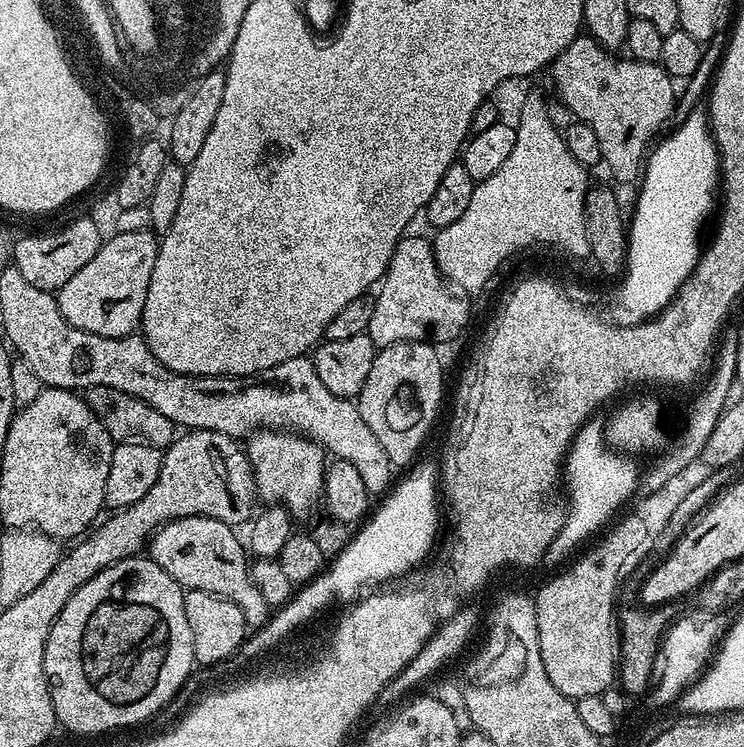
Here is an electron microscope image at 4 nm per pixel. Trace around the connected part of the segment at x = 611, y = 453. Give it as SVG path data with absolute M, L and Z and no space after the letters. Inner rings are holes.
M594 416L580 428L572 440L562 469L562 482L568 496L565 519L562 530L550 542L543 555L543 567L548 566L551 570L561 567L569 559L570 552L575 553L584 540L592 535L595 537L618 514L616 512L624 502L635 495L640 468L629 458L629 455L609 446L604 418L602 420L599 416Z

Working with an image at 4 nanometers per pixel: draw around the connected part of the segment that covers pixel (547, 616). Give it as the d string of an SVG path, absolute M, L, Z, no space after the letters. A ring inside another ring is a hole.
M629 514L625 520L619 520L617 519L595 541L597 544L585 556L577 555L576 561L573 559L567 567L557 571L555 573L557 576L553 580L546 581L541 586L540 593L535 593L534 596L542 666L546 666L546 674L550 678L550 682L554 682L558 691L563 696L572 697L573 701L583 696L603 696L607 688L613 687L618 676L620 626L618 623L618 607L616 608L616 591L620 588L620 575L623 574L628 559L631 556L638 555L643 550L644 543L649 543L650 540L645 523L635 514Z

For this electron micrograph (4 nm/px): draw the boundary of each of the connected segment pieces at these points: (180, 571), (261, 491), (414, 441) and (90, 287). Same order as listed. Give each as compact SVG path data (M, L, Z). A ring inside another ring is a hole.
M187 516L163 524L150 541L150 558L170 578L174 578L185 590L206 590L215 596L226 598L238 606L248 626L264 624L270 609L258 594L250 571L250 560L245 545L235 536L233 525L223 524L205 516ZM152 548L152 552L151 552ZM244 554L246 557L244 557Z
M257 430L247 437L246 451L256 479L256 495L265 505L281 505L297 518L321 503L326 452L316 441L295 430Z
M407 340L377 351L374 366L370 366L360 391L358 407L366 426L370 426L374 438L386 450L386 458L397 469L407 469L421 455L420 447L431 434L444 400L444 378L446 371L439 366L431 343Z
M151 230L116 232L101 243L98 254L55 293L62 318L78 330L98 334L102 338L122 338L140 328L142 310L146 306L146 290L150 290L150 274L158 258L160 240Z

